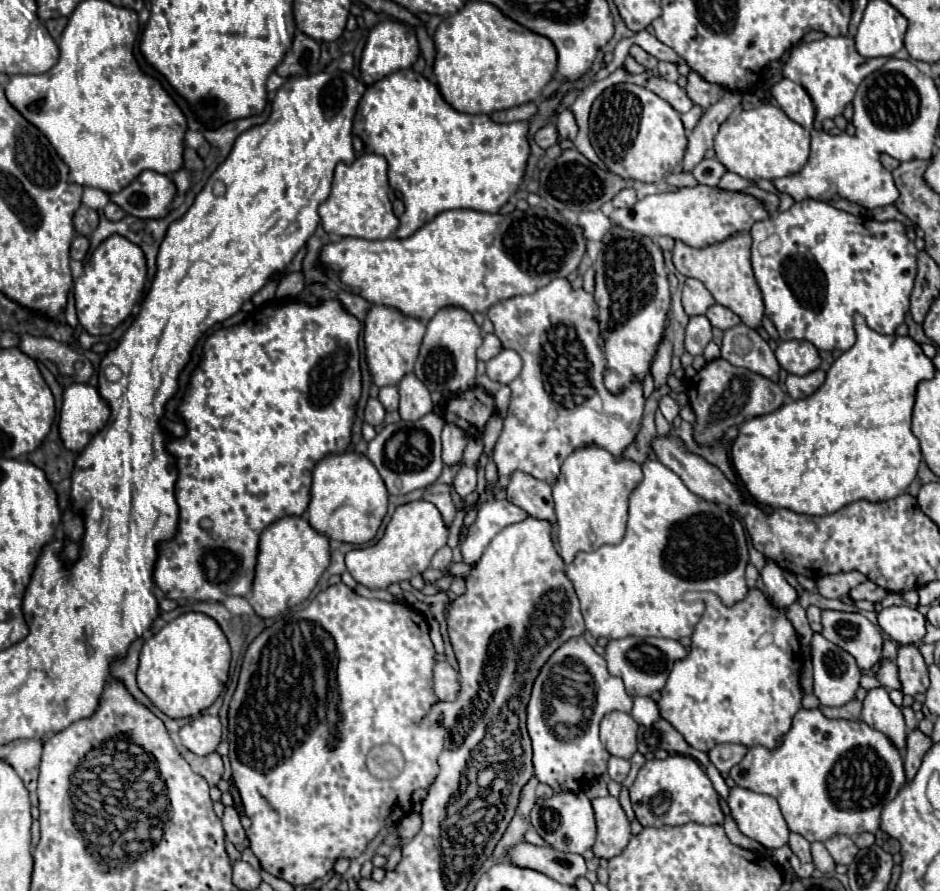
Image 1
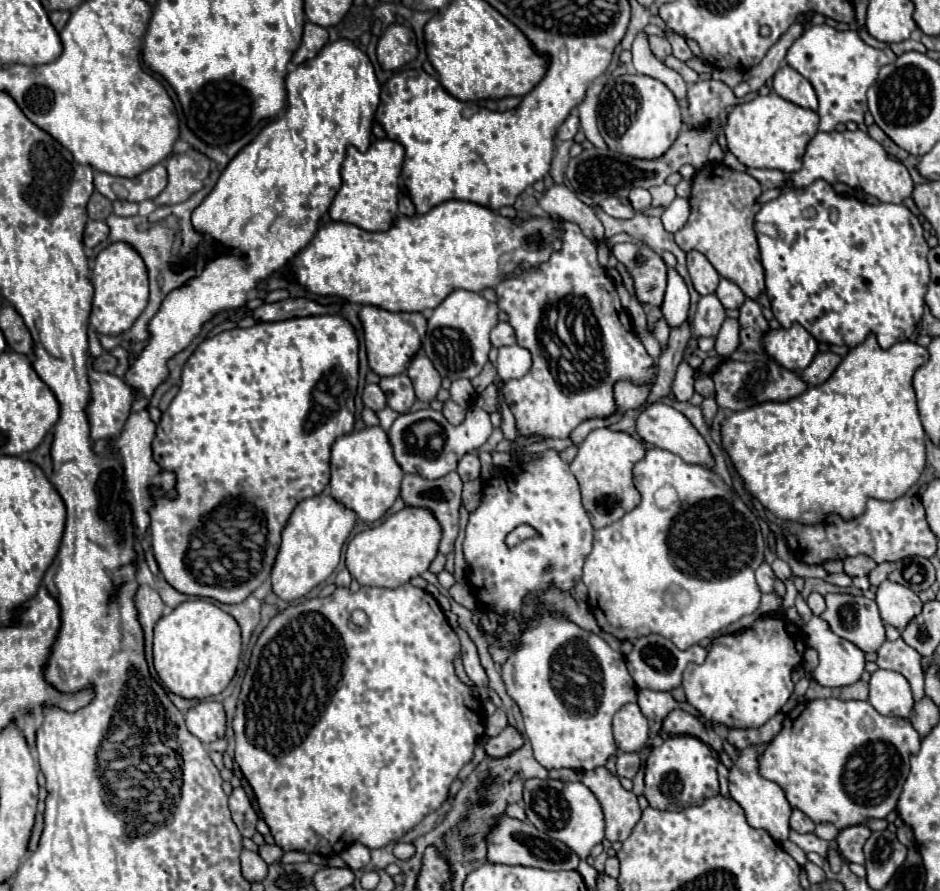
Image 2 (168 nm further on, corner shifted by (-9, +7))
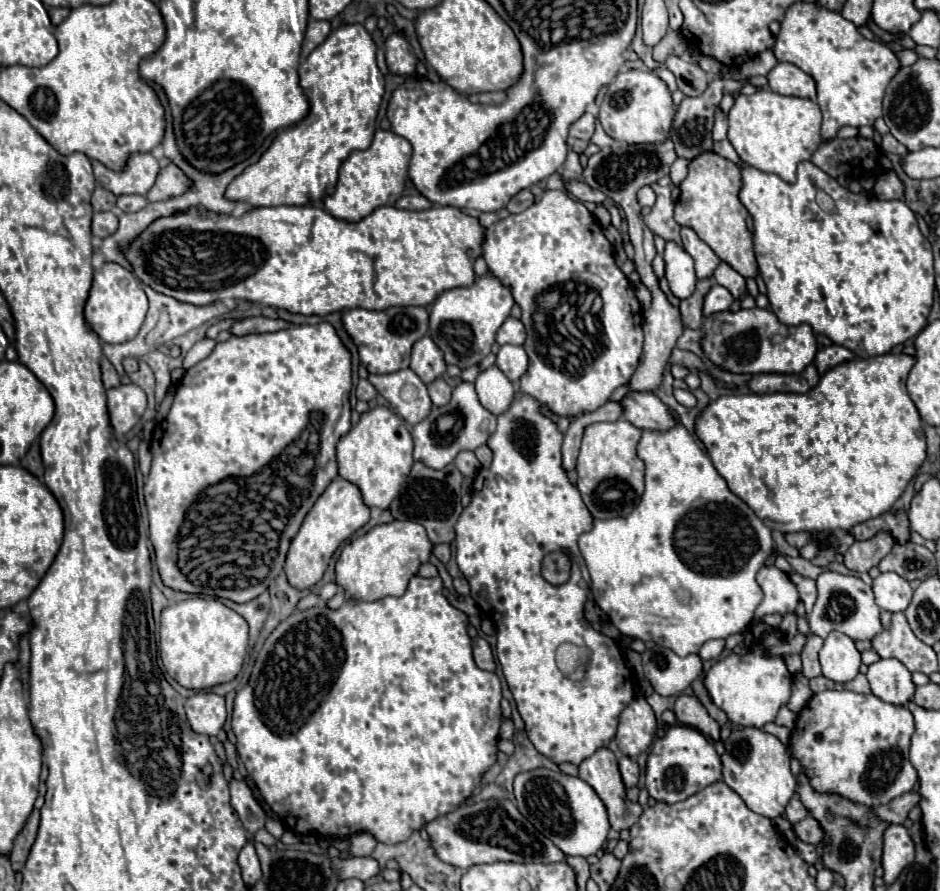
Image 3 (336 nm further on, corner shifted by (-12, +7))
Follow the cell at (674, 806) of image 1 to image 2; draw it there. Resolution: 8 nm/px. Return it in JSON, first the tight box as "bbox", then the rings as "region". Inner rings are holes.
{"bbox":[644,736,718,810],"region":[[[672,736],[662,746],[652,748],[646,762],[646,790],[644,796],[652,808],[682,810],[690,804],[700,804],[718,792],[718,760],[708,744],[694,736]]]}

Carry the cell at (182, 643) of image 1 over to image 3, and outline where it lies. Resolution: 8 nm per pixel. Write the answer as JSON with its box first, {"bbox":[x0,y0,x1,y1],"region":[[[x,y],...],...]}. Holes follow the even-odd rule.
{"bbox":[159,598,247,690],"region":[[[191,598],[161,612],[159,654],[169,676],[183,688],[209,690],[231,682],[247,654],[247,622],[215,598]]]}

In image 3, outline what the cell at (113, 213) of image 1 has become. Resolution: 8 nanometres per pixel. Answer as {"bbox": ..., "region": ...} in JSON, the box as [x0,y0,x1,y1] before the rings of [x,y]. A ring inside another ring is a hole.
{"bbox":[117,196,147,212],"region":[[[119,196],[117,198],[117,208],[123,212],[139,212],[145,206],[147,206],[145,196]]]}

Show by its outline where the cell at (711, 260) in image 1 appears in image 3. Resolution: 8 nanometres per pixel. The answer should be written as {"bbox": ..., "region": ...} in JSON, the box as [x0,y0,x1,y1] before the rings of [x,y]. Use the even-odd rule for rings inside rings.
{"bbox":[675,152,759,278],"region":[[[703,152],[691,160],[689,176],[681,182],[681,196],[675,204],[675,222],[697,232],[697,236],[743,278],[755,278],[759,274],[755,252],[753,252],[753,234],[747,228],[747,208],[739,200],[741,192],[741,170],[727,158],[721,158],[715,152]]]}

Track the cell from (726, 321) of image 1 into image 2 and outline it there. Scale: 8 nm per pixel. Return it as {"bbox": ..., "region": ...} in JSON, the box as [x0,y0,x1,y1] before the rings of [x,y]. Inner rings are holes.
{"bbox":[716,278,746,308],"region":[[[720,278],[720,284],[716,288],[716,296],[724,304],[724,308],[740,308],[740,304],[746,300],[744,292],[728,278]]]}

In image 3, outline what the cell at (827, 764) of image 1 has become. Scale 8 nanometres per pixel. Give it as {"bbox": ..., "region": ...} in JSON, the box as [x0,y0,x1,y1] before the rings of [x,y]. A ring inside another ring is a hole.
{"bbox":[789,690,917,808],"region":[[[825,690],[815,694],[799,712],[789,740],[789,754],[797,758],[815,792],[837,794],[867,808],[889,804],[893,798],[911,792],[917,782],[915,768],[909,760],[909,740],[915,732],[915,720],[909,708],[879,700],[873,694],[857,694],[851,690]]]}

